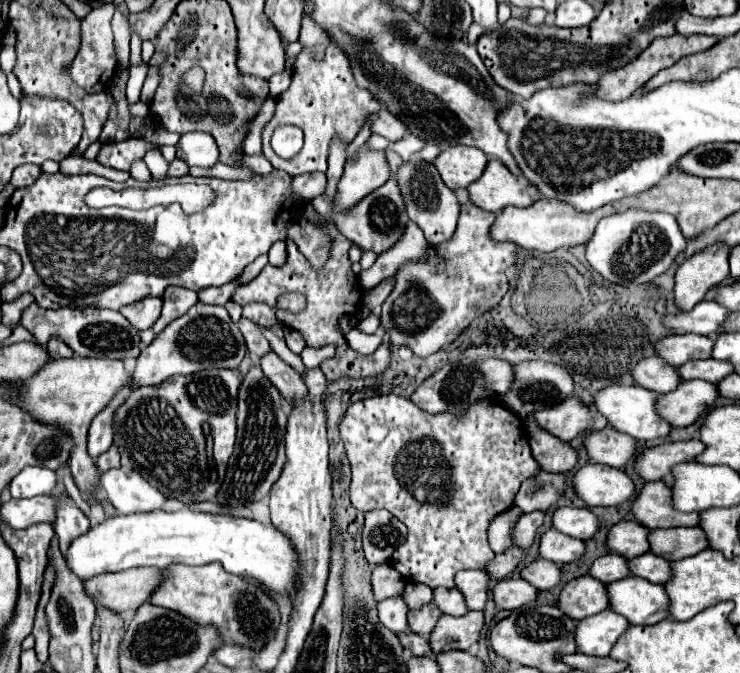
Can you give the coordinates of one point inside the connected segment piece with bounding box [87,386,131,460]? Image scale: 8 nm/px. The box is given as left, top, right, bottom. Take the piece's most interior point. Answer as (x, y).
(101, 432)

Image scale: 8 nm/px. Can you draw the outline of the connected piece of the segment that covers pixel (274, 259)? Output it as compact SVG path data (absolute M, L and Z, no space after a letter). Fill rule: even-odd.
M279 240L271 246L269 250L269 264L271 266L283 266L287 262L287 246L285 246L285 240Z

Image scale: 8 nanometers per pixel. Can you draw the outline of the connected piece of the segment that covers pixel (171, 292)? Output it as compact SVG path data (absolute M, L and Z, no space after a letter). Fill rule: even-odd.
M169 286L163 294L163 312L161 312L159 320L155 322L155 328L151 328L151 330L155 334L159 334L169 322L183 316L195 302L197 302L197 292L179 288L179 286Z

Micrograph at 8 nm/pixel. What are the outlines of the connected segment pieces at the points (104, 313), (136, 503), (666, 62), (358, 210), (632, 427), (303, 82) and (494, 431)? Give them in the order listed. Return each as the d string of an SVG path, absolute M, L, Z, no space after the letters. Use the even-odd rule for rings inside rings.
M29 304L21 314L21 326L29 330L37 342L43 346L49 342L53 334L57 334L65 344L73 348L77 356L105 356L105 358L137 358L139 356L139 332L127 324L123 316L115 310L99 310L99 308L57 308L57 310L45 310L39 304Z
M113 468L101 474L101 486L107 492L107 498L121 514L133 512L153 512L159 510L165 502L165 496L153 488L139 472Z
M673 34L669 38L659 38L653 40L649 48L645 48L635 62L615 70L615 72L607 72L607 76L603 76L603 80L599 80L599 96L603 96L603 100L611 100L611 102L619 102L623 98L629 98L635 90L639 90L647 80L651 80L659 70L669 68L671 64L675 64L679 58L695 54L695 52L703 52L709 50L719 38L715 36L705 36L705 34L693 34L693 36L681 36L681 34Z
M389 178L383 186L379 186L373 194L367 194L359 204L355 204L345 214L343 212L335 214L337 228L349 240L353 240L353 244L359 244L363 250L373 250L377 254L391 248L401 238L407 220L409 220L409 216L405 212L405 204L403 204L403 198L395 184L395 178Z
M611 384L607 388L601 388L595 396L593 396L593 408L595 412L599 412L601 416L607 418L607 422L623 434L633 436L635 440L655 440L655 438L665 438L671 430L671 426L667 426L665 420L661 420L655 414L655 392L647 392L645 388L637 388L637 386L623 386L623 384Z
M333 42L325 48L323 58L315 58L315 54L309 48L303 48L297 56L291 80L293 80L291 86L283 94L277 96L275 116L263 130L263 154L273 164L273 168L281 168L293 176L305 174L305 172L325 172L331 138L341 136L343 140L351 142L361 130L363 120L371 112L379 110L381 104L371 92L355 84L347 54ZM281 124L299 126L305 134L305 146L301 148L297 156L293 156L290 160L279 158L269 144L273 130Z
M387 394L387 396L373 396L373 398L365 398L359 400L355 404L349 406L341 426L341 438L345 442L345 450L353 468L353 482L351 482L351 502L357 510L367 512L373 508L385 508L389 510L395 518L399 518L407 530L409 530L409 538L405 540L405 544L401 544L395 552L393 552L393 568L411 582L421 582L427 584L429 588L437 588L437 586L445 586L451 588L455 586L453 578L455 572L459 570L471 570L471 568L485 568L485 564L489 560L493 560L493 550L487 542L487 524L501 512L505 512L507 508L513 506L513 498L515 492L519 490L521 482L527 480L529 476L535 476L541 468L539 464L535 464L529 444L527 444L527 434L523 430L523 422L519 416L515 416L511 410L507 410L499 400L495 400L493 396L489 398L481 398L477 402L473 402L463 414L453 414L453 412L441 412L441 414L427 414L419 408L415 408L413 404L409 404L409 398L401 398L395 394Z

